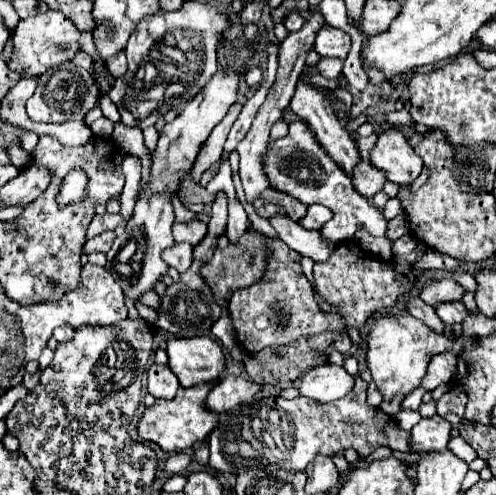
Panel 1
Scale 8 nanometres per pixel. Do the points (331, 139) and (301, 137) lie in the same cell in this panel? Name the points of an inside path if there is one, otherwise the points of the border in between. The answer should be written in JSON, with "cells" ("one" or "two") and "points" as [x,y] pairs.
{"cells":"two","points":[[296,117],[309,125],[309,129],[314,133],[316,140],[321,143],[326,154],[335,163],[338,163],[338,166],[351,179]]}

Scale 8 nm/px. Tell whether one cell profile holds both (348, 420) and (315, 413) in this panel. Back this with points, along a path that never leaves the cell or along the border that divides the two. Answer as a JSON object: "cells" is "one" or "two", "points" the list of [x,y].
{"cells":"one","points":[[347,419]]}

